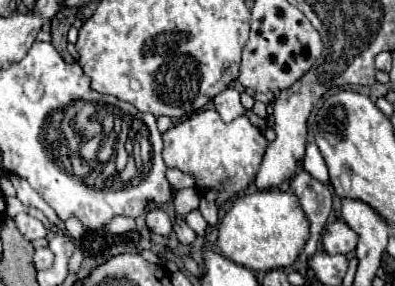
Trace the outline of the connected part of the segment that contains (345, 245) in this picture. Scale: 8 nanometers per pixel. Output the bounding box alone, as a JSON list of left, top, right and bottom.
[321,222,357,254]

